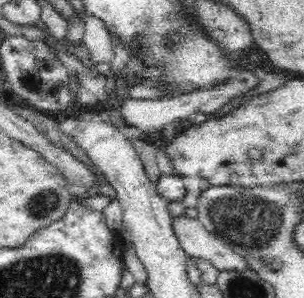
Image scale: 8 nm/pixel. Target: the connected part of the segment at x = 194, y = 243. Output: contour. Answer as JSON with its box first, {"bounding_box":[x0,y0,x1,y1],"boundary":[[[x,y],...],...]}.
{"bounding_box":[171,214,246,272],"boundary":[[[186,214],[171,215],[171,226],[177,241],[188,257],[210,261],[220,272],[243,271],[246,261],[231,246],[209,233],[204,225]]]}

